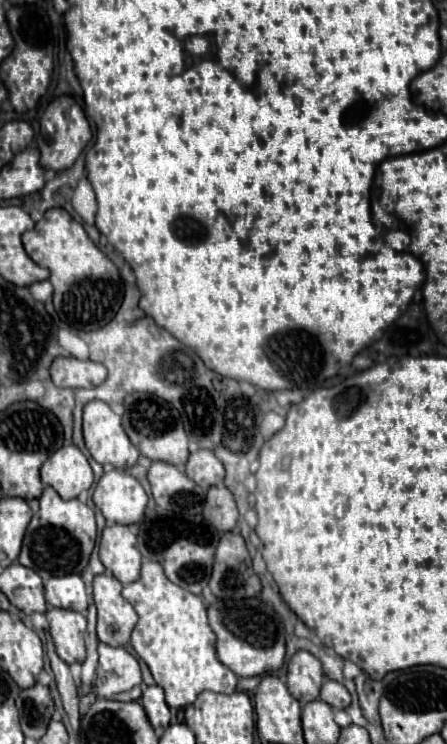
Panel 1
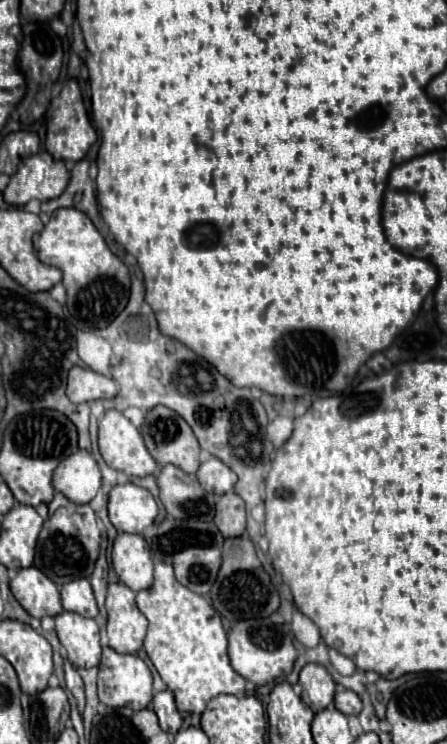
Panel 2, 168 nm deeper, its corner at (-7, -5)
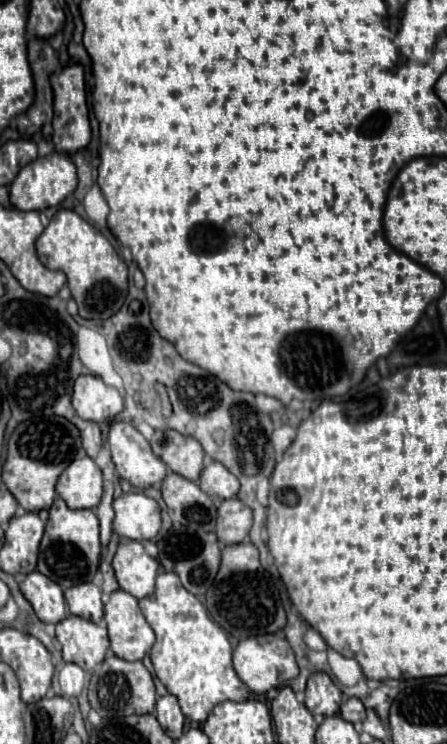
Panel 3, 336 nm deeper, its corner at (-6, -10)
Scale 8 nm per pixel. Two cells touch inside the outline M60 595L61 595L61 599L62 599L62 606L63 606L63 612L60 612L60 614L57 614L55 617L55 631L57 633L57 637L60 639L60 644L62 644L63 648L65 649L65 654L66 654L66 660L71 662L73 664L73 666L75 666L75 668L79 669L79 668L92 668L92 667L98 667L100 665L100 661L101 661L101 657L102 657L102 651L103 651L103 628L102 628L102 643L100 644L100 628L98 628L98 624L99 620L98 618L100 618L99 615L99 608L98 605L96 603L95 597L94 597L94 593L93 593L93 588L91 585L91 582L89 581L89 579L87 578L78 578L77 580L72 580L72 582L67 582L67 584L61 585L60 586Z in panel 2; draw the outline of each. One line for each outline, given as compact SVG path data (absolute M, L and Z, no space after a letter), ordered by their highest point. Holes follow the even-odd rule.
M78 578L60 586L63 611L76 612L87 618L100 618L91 582Z
M63 611L57 614L55 617L55 631L57 637L60 639L60 644L62 644L65 649L66 660L71 662L75 668L92 668L98 667L100 665L102 651L103 651L103 628L102 628L102 643L100 644L100 628L98 628L99 620L95 618L87 618L85 616L80 616L76 612Z

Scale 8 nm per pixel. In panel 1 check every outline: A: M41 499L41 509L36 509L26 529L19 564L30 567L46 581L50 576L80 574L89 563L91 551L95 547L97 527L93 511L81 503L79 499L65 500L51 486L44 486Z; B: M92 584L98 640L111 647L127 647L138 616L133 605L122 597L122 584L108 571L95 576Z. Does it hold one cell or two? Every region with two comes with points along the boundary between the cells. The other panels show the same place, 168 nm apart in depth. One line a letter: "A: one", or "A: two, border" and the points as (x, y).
A: one
B: one

